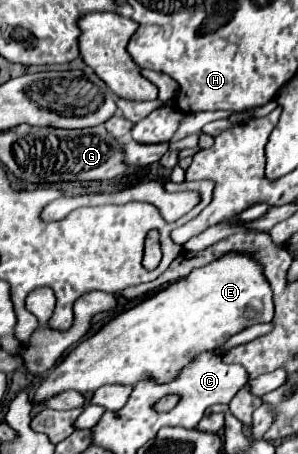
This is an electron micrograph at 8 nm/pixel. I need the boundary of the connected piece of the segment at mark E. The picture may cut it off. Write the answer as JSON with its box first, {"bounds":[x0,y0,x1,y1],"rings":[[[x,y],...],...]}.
{"bounds":[33,254,273,404],"rings":[[[229,254],[223,256],[203,268],[193,270],[187,278],[169,284],[159,290],[151,298],[143,300],[135,308],[119,314],[109,324],[105,324],[97,334],[85,338],[77,348],[73,348],[57,368],[51,368],[43,384],[37,388],[33,404],[43,404],[45,400],[67,392],[77,390],[81,394],[93,394],[97,388],[105,384],[127,384],[135,386],[139,380],[155,378],[159,382],[173,380],[179,374],[179,368],[189,364],[195,356],[207,350],[217,350],[223,342],[227,342],[233,334],[259,324],[269,322],[273,318],[273,292],[269,282],[263,276],[263,270],[255,260],[245,254]]]}

